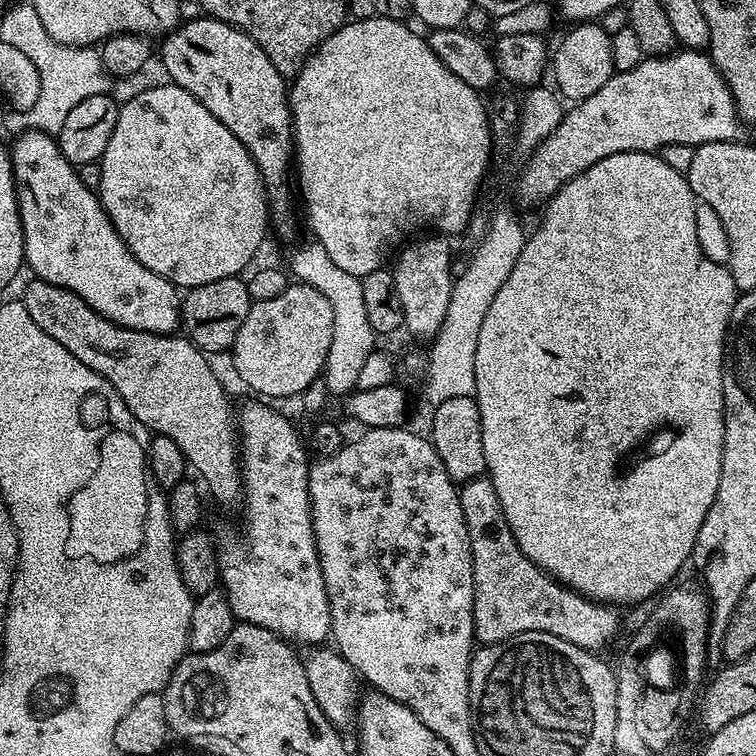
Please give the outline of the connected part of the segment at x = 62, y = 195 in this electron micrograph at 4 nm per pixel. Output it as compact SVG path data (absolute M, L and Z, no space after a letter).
M21 132L15 139L11 141L10 151L27 271L32 271L31 275L37 280L45 280L78 294L88 306L118 326L163 336L173 335L182 324L181 293L175 284L162 278L162 274L146 270L146 266L130 254L126 242L122 242L114 230L108 211L100 205L99 195L82 184L77 165L64 157L57 137L47 132Z

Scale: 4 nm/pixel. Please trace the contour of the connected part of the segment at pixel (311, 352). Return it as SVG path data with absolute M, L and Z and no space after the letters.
M292 282L282 294L257 300L250 306L230 357L241 382L253 388L257 397L280 402L276 400L299 397L310 382L321 379L326 354L330 354L330 338L334 338L334 310L330 310L330 302L309 284Z

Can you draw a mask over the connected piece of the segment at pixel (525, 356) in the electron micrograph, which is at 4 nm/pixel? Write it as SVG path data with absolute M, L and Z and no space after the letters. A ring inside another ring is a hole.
M623 152L610 154L610 158L602 158L602 162L594 162L582 174L570 178L560 187L555 196L543 205L544 217L540 225L525 239L522 254L518 254L518 262L514 262L514 270L510 270L510 278L502 285L502 290L494 294L494 302L490 302L490 310L486 310L486 318L482 318L482 326L478 329L478 351L474 354L474 378L476 379L476 395L474 397L480 417L482 418L482 450L486 450L486 473L498 494L498 502L502 506L502 514L514 534L514 542L533 560L537 566L554 579L573 588L590 600L599 600L609 606L633 606L640 600L657 595L673 583L683 564L692 559L694 542L698 538L698 530L702 530L702 522L714 502L714 494L718 494L718 478L722 474L722 446L724 445L724 345L728 339L728 320L738 299L738 289L731 272L723 263L711 260L700 245L700 228L696 225L696 208L698 201L692 187L688 185L685 173L674 170L674 166L666 166L659 154L654 152Z

